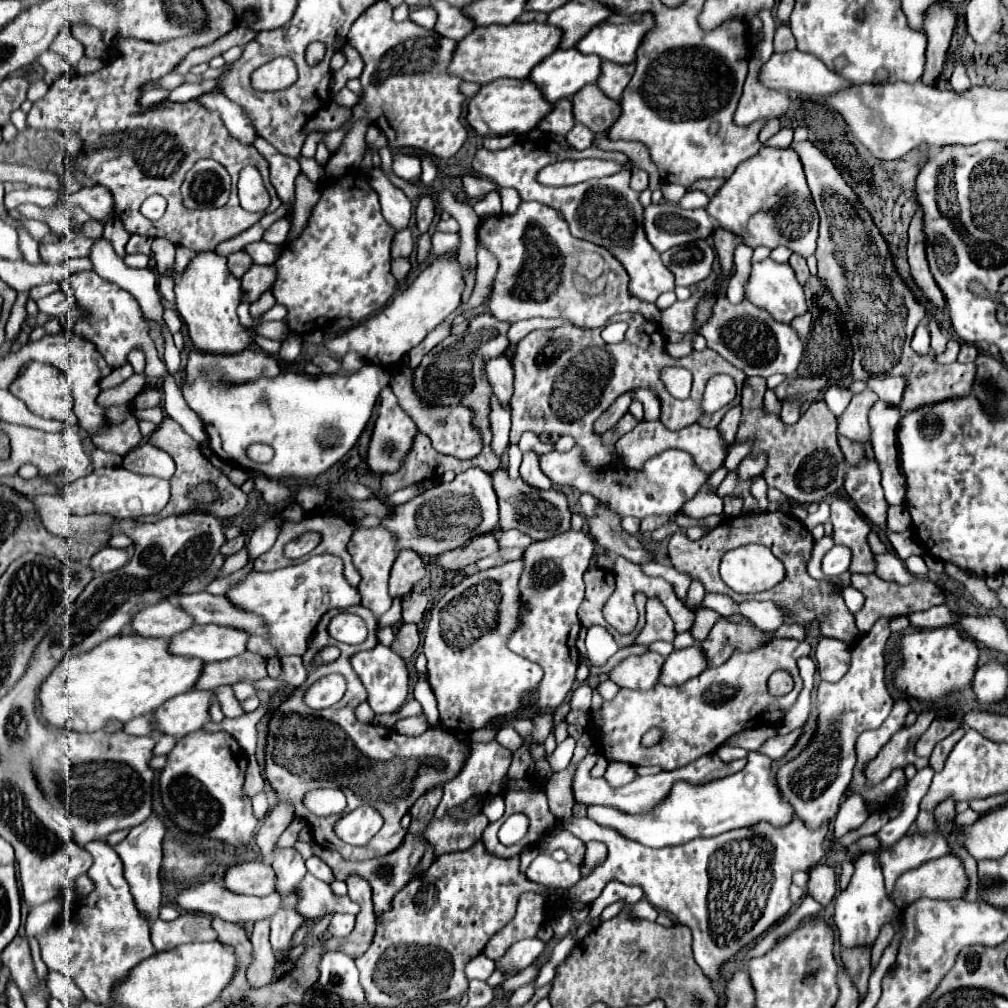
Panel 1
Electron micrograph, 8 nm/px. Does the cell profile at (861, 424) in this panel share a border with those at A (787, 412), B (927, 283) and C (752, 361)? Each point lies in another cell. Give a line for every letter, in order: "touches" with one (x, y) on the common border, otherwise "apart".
A: apart
B: apart
C: apart

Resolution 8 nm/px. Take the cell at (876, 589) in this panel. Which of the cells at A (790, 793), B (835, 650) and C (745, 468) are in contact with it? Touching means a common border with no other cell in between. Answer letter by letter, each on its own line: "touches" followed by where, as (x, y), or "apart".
A: touches (875, 622)
B: apart
C: apart

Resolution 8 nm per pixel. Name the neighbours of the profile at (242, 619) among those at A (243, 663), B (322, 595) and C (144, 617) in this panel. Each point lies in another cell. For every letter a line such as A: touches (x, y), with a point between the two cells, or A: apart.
A: apart
B: touches (251, 613)
C: touches (184, 610)

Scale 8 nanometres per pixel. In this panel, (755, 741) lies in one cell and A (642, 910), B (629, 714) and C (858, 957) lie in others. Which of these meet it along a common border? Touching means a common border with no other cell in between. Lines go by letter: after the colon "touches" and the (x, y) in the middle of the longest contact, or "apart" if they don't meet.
A: apart
B: touches (736, 733)
C: apart

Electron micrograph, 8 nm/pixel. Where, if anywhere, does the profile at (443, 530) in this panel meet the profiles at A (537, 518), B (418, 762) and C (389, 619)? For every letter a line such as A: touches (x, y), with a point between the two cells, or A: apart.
A: touches (496, 498)
B: touches (369, 611)
C: touches (388, 609)

